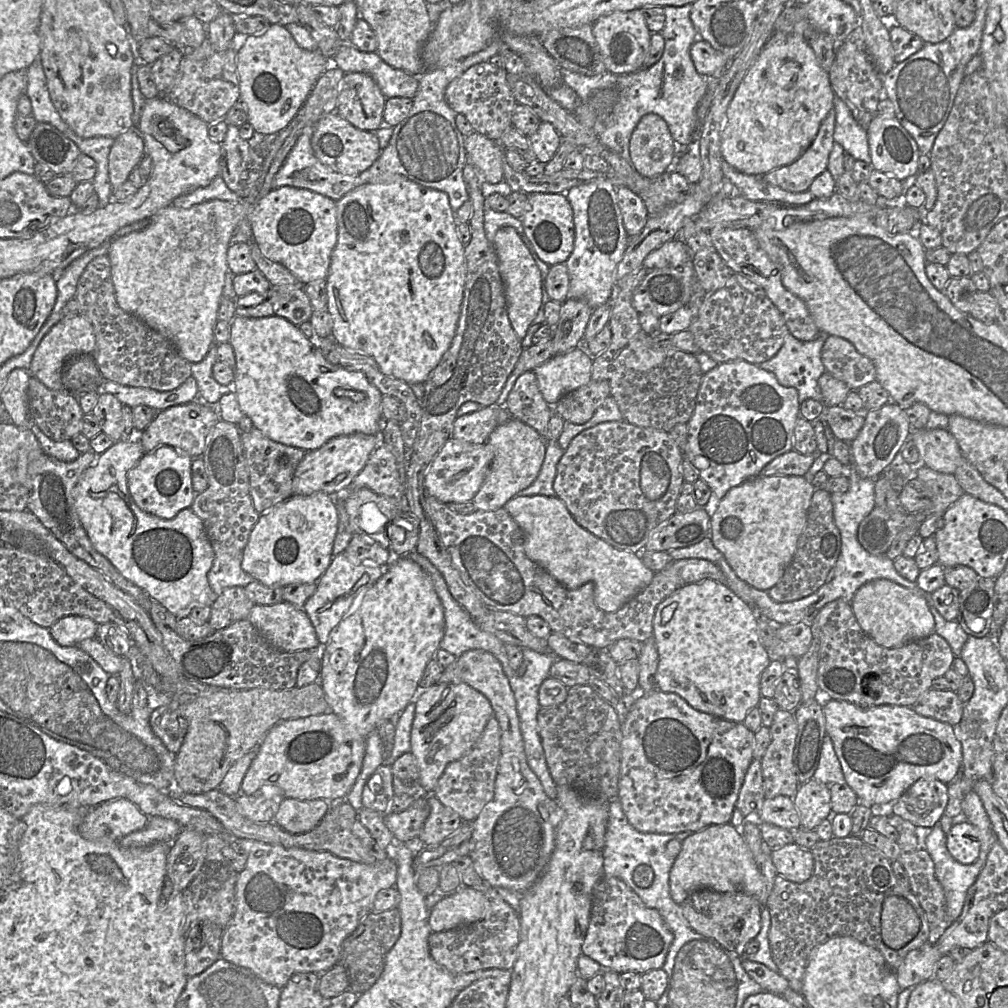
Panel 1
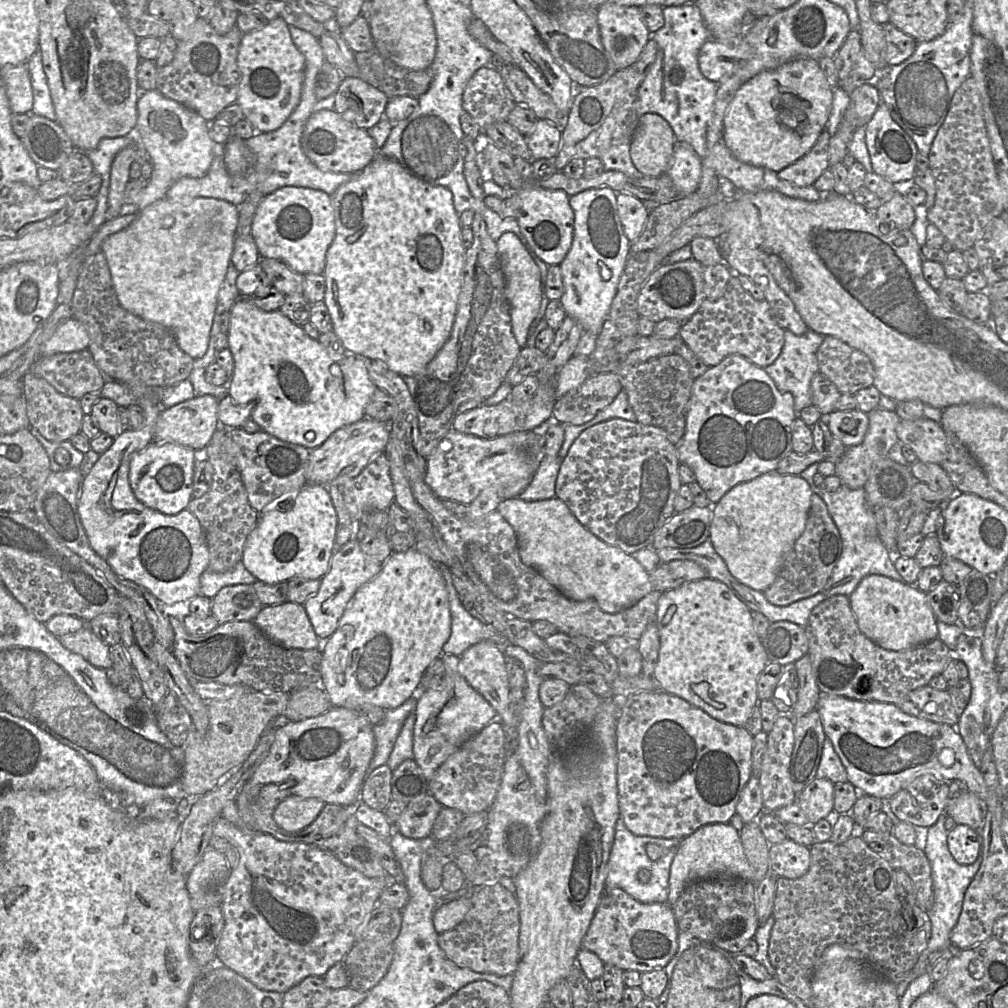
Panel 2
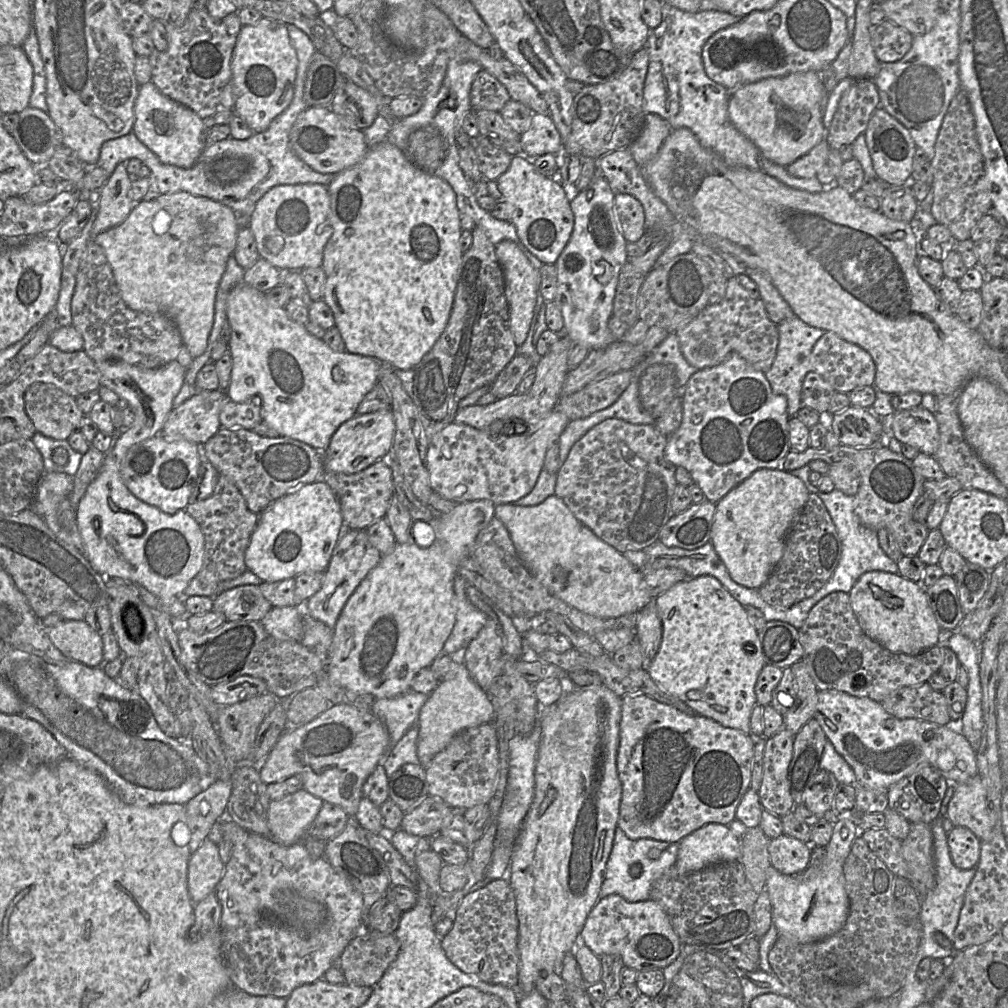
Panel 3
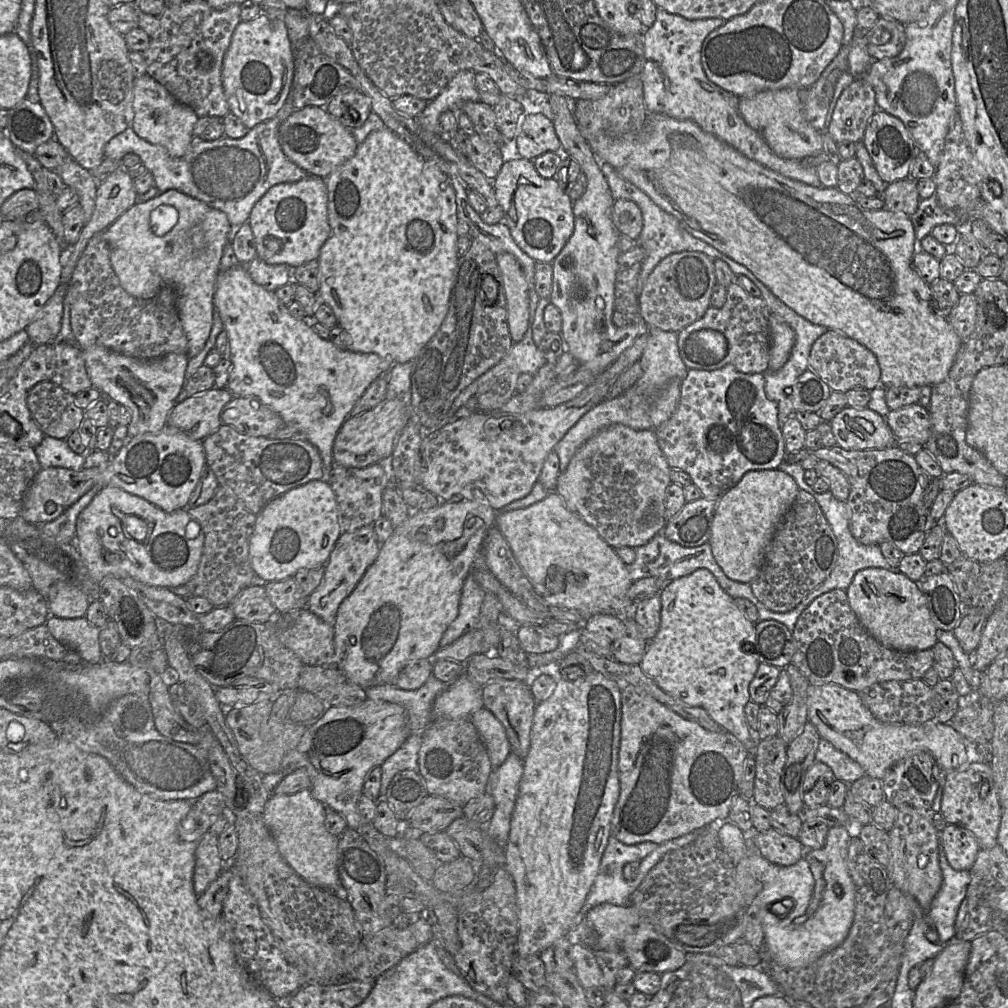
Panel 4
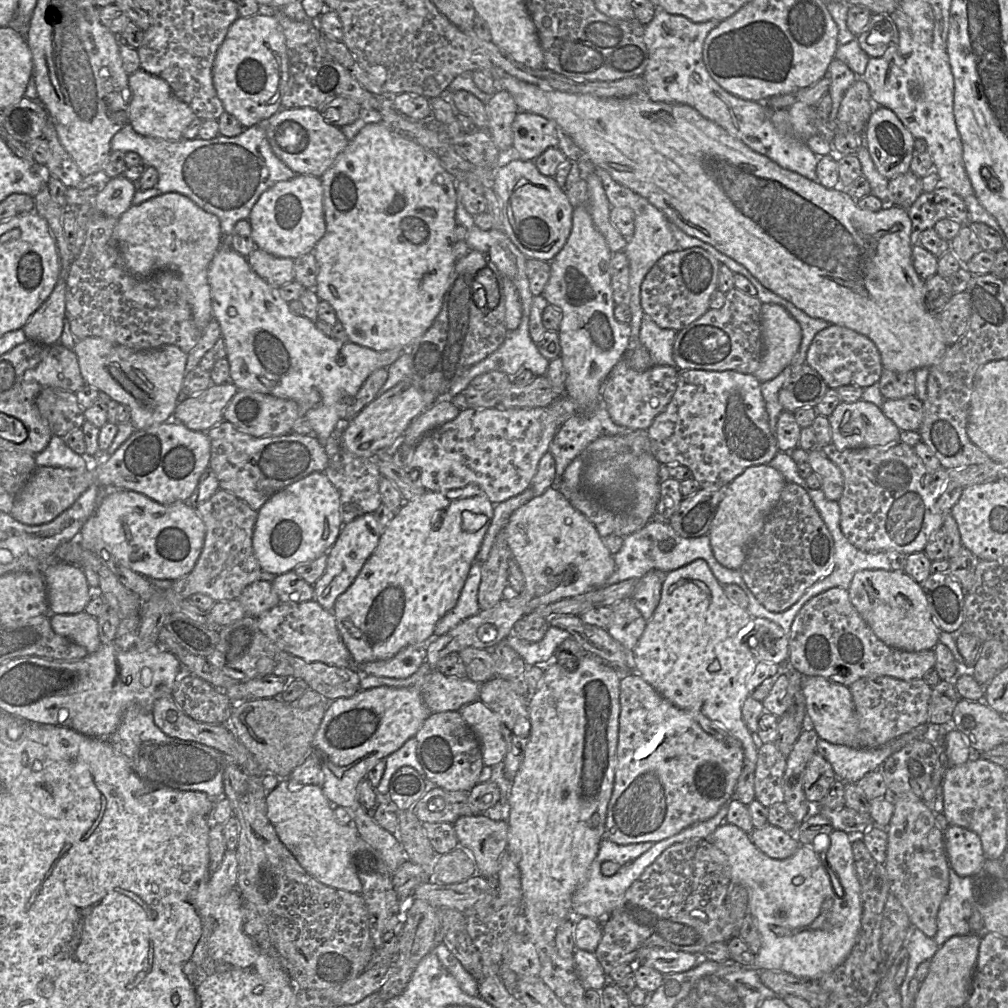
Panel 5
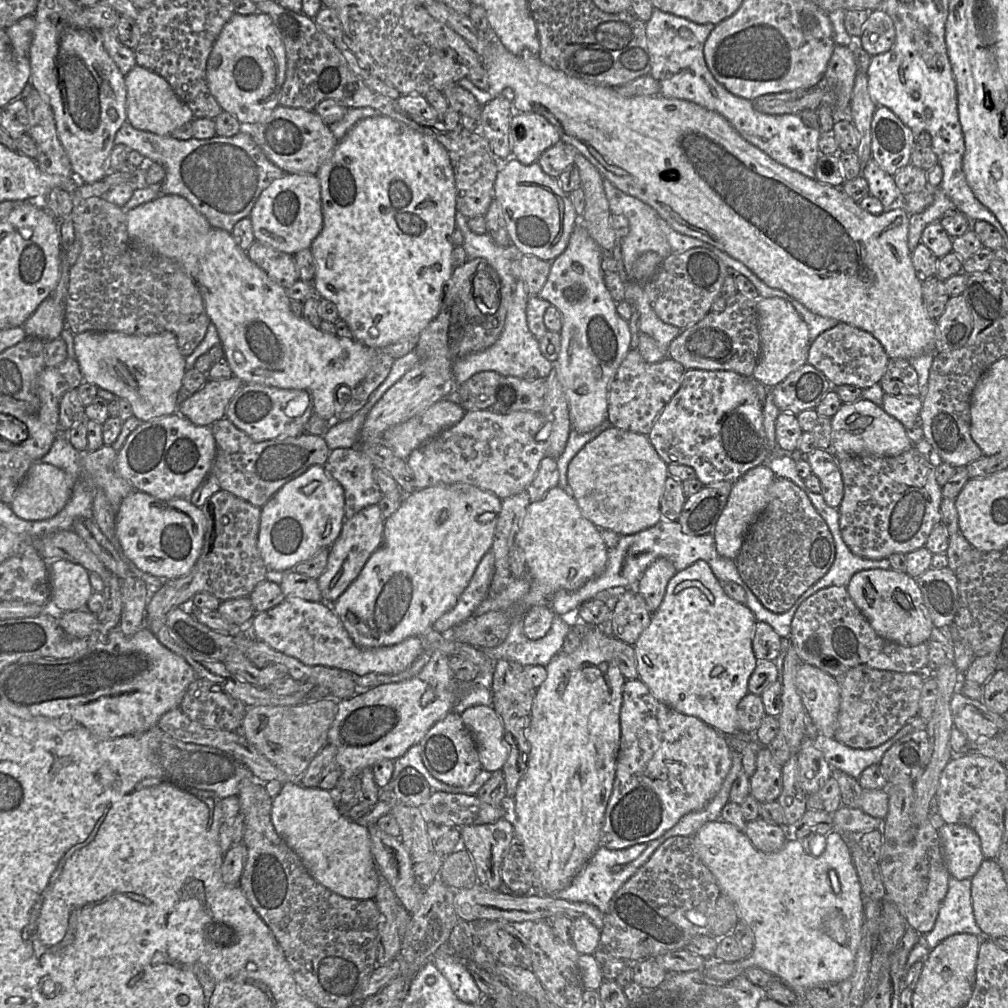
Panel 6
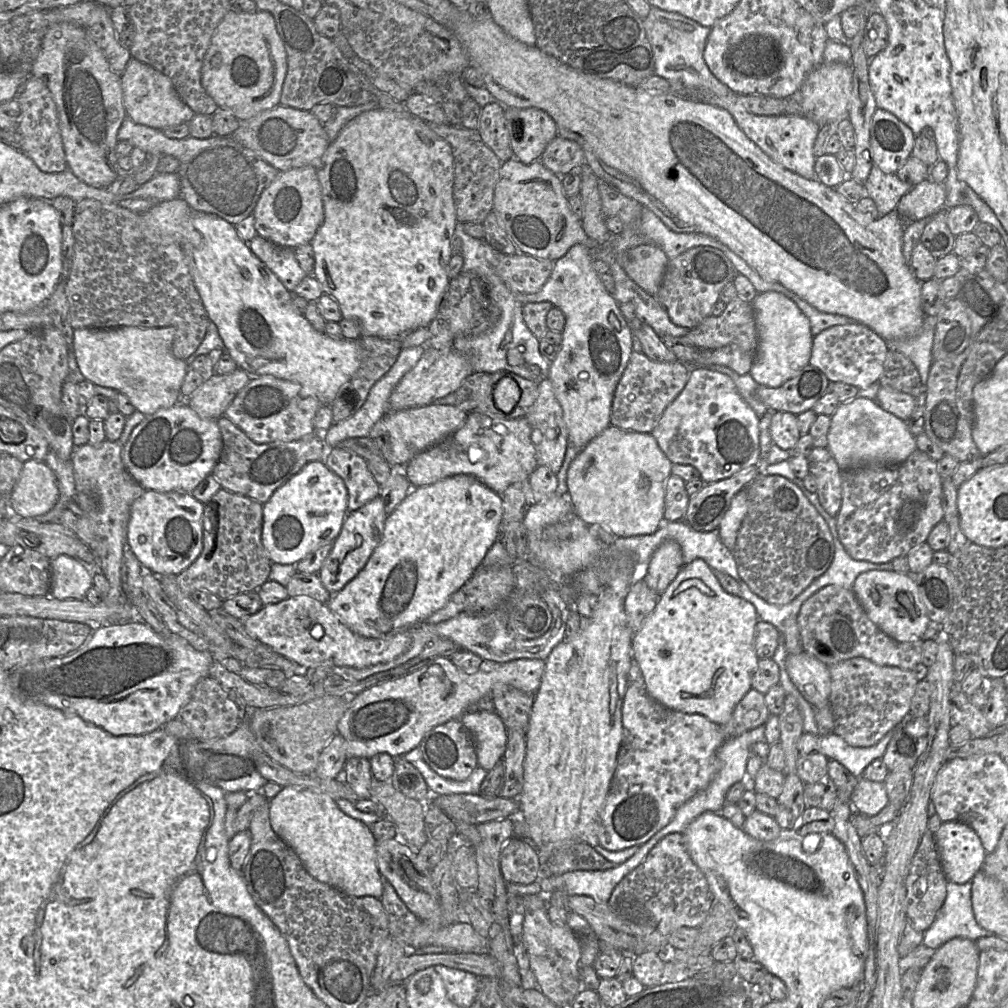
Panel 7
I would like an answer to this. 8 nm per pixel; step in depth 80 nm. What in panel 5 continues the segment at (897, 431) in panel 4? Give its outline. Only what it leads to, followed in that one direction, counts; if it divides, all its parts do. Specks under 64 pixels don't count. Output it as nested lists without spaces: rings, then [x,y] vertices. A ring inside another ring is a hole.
[[[917,397],[896,400],[884,399],[881,410],[901,432],[919,431],[921,428],[924,405]]]

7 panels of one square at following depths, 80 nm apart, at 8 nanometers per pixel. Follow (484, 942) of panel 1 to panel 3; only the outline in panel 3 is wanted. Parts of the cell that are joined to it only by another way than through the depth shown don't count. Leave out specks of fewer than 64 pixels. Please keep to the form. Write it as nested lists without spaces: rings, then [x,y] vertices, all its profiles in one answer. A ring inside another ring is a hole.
[[[507,877],[490,881],[486,886],[464,897],[461,901],[452,929],[441,939],[447,958],[465,973],[475,974],[482,981],[515,988],[518,981],[518,918],[516,899]]]

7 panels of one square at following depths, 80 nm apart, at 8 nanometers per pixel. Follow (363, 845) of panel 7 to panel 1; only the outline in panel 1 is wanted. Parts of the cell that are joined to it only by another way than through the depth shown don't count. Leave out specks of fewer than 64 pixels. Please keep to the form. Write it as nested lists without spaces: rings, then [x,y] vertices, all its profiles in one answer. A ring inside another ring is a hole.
[[[284,798],[273,822],[290,834],[303,834],[315,828],[328,810],[329,802],[327,800]]]

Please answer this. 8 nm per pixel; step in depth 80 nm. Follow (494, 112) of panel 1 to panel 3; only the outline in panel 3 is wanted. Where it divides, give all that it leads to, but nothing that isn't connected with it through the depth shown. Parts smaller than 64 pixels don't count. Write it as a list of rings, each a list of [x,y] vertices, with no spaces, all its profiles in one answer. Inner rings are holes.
[[[484,69],[477,73],[470,91],[471,111],[499,112],[510,99],[506,88],[492,74]]]

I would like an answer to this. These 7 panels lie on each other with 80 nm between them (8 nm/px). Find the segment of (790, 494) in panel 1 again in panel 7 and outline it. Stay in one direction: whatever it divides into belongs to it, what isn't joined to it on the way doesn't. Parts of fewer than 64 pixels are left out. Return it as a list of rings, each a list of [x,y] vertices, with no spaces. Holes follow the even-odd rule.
[[[746,489],[740,490],[732,499],[731,504],[718,527],[722,543],[733,551],[742,521],[748,511]]]

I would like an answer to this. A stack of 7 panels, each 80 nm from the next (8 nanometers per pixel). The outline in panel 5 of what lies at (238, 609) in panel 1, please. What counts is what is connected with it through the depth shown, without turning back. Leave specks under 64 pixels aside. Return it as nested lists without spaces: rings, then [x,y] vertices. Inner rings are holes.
[[[256,580],[248,585],[238,597],[246,616],[258,618],[264,612],[280,603],[272,584],[264,580]]]

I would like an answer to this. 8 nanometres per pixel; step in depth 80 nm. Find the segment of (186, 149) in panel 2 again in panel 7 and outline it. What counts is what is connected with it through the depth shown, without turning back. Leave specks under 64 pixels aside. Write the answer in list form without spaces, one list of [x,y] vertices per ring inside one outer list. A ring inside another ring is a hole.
[[[134,57],[127,62],[120,80],[126,116],[136,124],[162,130],[168,126],[188,123],[195,115],[180,98],[170,78]]]

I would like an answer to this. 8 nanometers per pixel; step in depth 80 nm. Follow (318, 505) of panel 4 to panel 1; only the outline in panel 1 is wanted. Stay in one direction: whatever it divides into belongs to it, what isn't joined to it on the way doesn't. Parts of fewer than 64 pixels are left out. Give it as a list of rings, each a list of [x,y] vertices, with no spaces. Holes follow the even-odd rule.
[[[324,492],[293,495],[259,515],[243,550],[241,568],[267,587],[316,583],[332,559],[339,515],[335,498]]]

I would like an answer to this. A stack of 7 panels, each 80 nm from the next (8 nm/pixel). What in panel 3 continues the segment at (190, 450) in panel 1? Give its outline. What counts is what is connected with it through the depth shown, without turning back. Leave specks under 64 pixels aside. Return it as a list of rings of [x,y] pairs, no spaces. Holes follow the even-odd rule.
[[[226,391],[196,392],[168,414],[161,435],[166,439],[184,439],[205,444],[221,428],[219,414],[229,401]]]

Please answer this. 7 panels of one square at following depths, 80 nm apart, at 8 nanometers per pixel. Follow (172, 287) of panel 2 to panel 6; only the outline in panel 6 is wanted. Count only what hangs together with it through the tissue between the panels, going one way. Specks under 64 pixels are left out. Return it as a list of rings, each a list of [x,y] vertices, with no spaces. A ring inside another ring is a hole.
[[[160,194],[152,201],[126,211],[126,224],[132,244],[141,244],[175,260],[197,282],[199,261],[205,254],[212,227],[187,199],[175,194]]]

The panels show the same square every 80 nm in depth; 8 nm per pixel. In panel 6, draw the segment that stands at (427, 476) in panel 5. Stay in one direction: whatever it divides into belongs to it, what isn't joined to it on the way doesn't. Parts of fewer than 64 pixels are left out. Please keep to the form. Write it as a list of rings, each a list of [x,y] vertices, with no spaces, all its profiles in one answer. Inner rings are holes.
[[[488,409],[466,411],[458,423],[424,442],[406,459],[414,485],[416,489],[423,489],[439,484],[466,483],[491,492],[501,500],[518,494],[532,483],[546,456],[544,441],[535,440],[536,433],[543,425],[544,419],[540,412],[515,411],[501,414]]]

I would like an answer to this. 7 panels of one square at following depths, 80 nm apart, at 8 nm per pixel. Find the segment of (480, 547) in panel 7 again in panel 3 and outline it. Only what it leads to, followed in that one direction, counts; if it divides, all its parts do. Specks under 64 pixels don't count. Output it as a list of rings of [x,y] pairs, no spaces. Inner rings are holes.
[[[487,499],[457,503],[452,511],[439,517],[434,517],[430,522],[434,529],[435,538],[429,547],[419,547],[412,537],[412,531],[409,531],[409,541],[407,543],[396,544],[391,552],[382,556],[380,563],[368,573],[349,597],[333,628],[332,643],[326,658],[326,672],[331,683],[356,694],[372,695],[376,700],[394,698],[412,690],[411,683],[415,675],[421,669],[430,667],[432,662],[443,653],[444,644],[449,638],[456,620],[454,581],[458,574],[457,568],[461,560],[470,555],[471,547],[478,534],[495,517],[495,506],[492,501]]]

